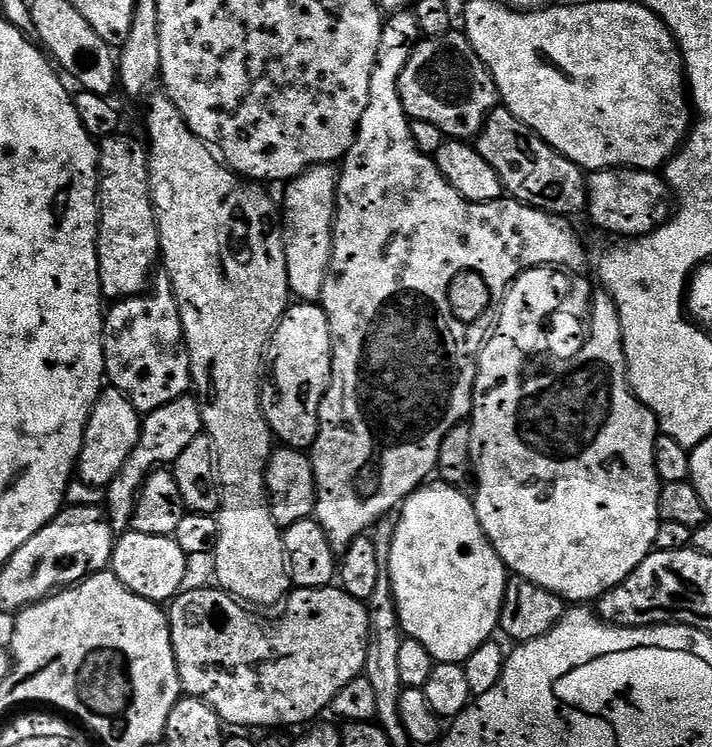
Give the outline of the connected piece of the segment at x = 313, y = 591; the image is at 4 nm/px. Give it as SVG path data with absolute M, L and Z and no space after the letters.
M211 586L212 588L192 588L181 591L175 600L171 601L167 609L168 625L170 626L170 638L174 646L174 658L178 666L178 678L184 696L193 696L199 700L206 701L211 708L220 715L225 725L236 727L236 730L248 730L244 728L292 728L295 724L311 725L319 712L328 712L332 707L334 698L346 682L350 682L364 670L364 663L368 657L368 638L370 629L368 626L368 609L365 601L355 600L350 594L346 594L339 586L326 588L296 588L289 591L286 603L283 605L284 617L276 620L273 624L263 624L256 616L251 616L245 605L237 600L235 596L229 596L223 588Z

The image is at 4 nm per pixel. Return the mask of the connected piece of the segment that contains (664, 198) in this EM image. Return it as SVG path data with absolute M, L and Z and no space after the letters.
M603 168L587 177L588 206L586 216L589 216L604 232L613 232L620 238L639 238L648 236L667 224L674 215L674 193L668 186L667 179L659 171L643 168Z

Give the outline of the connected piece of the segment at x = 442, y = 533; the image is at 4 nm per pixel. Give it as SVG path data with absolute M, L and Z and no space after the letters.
M425 483L404 499L386 574L392 578L390 587L405 637L422 642L437 664L463 664L478 646L489 643L495 637L492 635L497 635L510 573L482 530L473 497L452 484L432 483Z

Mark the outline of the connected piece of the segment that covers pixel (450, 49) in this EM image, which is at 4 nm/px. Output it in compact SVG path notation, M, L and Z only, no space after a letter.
M453 30L439 38L424 38L410 54L410 62L406 62L406 70L402 70L400 79L400 97L402 106L408 111L412 120L434 122L444 131L445 137L454 140L471 141L480 135L488 115L498 107L496 83L490 70L478 58L474 46L463 31Z

